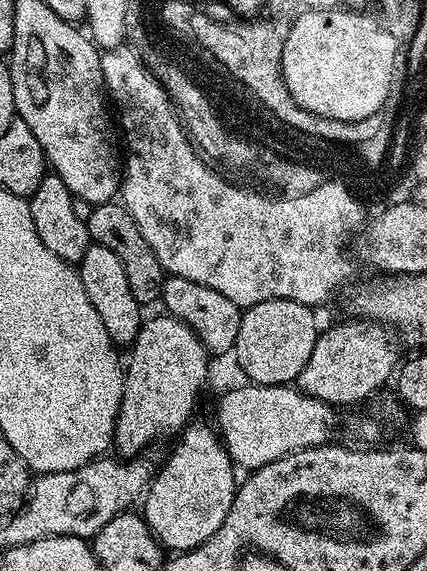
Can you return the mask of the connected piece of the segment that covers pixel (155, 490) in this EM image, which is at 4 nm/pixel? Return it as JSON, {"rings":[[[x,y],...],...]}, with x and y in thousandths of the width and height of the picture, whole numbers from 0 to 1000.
{"rings":[[[457,743],[426,753],[400,802],[356,834],[333,879],[335,911],[391,965],[457,961],[489,946],[527,916],[550,872],[555,821],[511,757],[492,743]]]}

